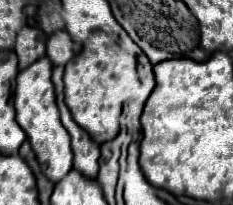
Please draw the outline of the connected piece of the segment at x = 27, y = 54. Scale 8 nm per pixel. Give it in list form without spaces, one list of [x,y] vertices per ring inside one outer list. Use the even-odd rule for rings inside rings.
[[[22,28],[16,38],[16,54],[20,70],[40,60],[46,54],[46,34],[40,28]]]

